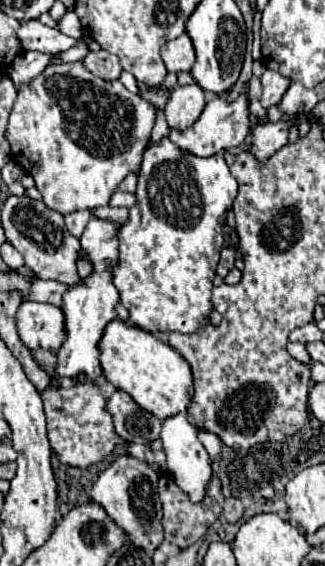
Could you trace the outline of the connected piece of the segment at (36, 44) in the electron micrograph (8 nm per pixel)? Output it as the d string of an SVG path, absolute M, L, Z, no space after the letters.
M24 20L18 30L18 38L20 38L24 50L36 50L42 54L56 54L62 50L70 50L78 42L86 42L90 50L101 49L100 45L94 42L92 36L88 36L88 34L84 34L80 38L70 38L70 36L62 34L58 28L50 28L46 24L42 24L40 20Z

